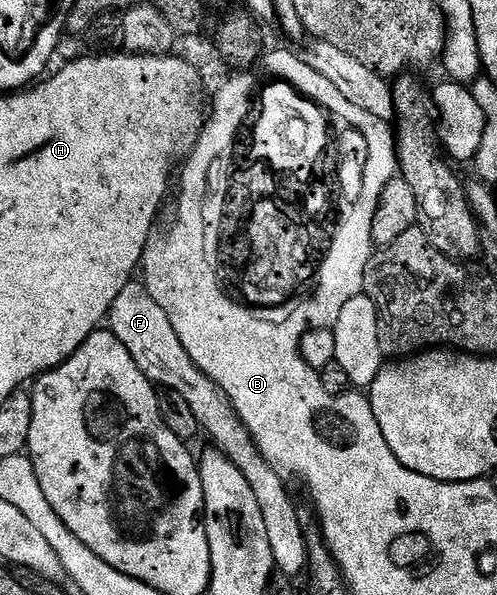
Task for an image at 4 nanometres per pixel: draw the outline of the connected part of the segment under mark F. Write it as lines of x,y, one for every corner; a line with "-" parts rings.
131,280
119,290
119,298
111,306
107,317
107,328
127,346
127,354
135,358
139,370
154,385
175,390
191,406
197,419
198,429
210,436
215,447
222,452
247,478
255,498
259,501
259,510
263,510
263,522
267,526
267,542
271,542
273,567
280,575
297,578
306,571
309,562
309,541
307,528
301,525
301,516
289,497
286,481
282,480
261,458
254,443
249,438
245,423
233,409
233,403
225,397
224,392
213,381
207,379
191,362
187,350
183,350
183,342
179,342
179,334
175,334
175,326
171,326
171,318
163,311
163,306
151,298
145,284
139,280

